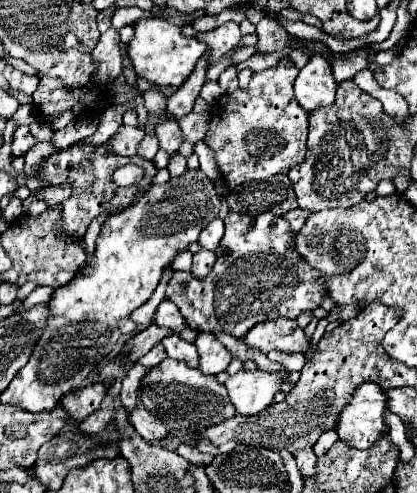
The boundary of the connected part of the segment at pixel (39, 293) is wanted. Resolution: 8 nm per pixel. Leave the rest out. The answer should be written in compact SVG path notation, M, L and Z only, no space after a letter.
M38 286L26 300L24 300L24 304L20 306L20 310L24 310L24 308L30 308L30 306L34 306L34 304L46 304L46 302L50 302L50 298L54 296L54 292L56 292L56 288L50 288L50 286Z

